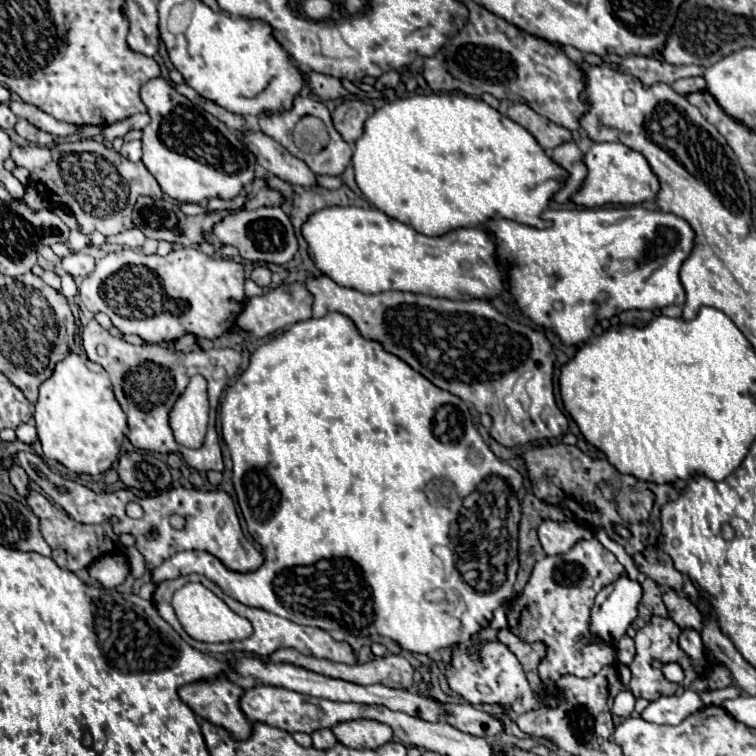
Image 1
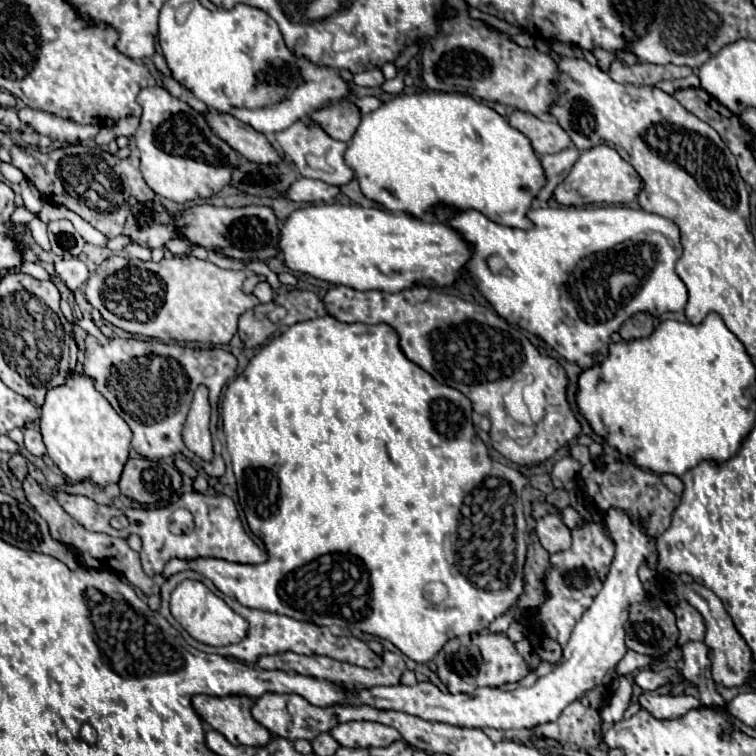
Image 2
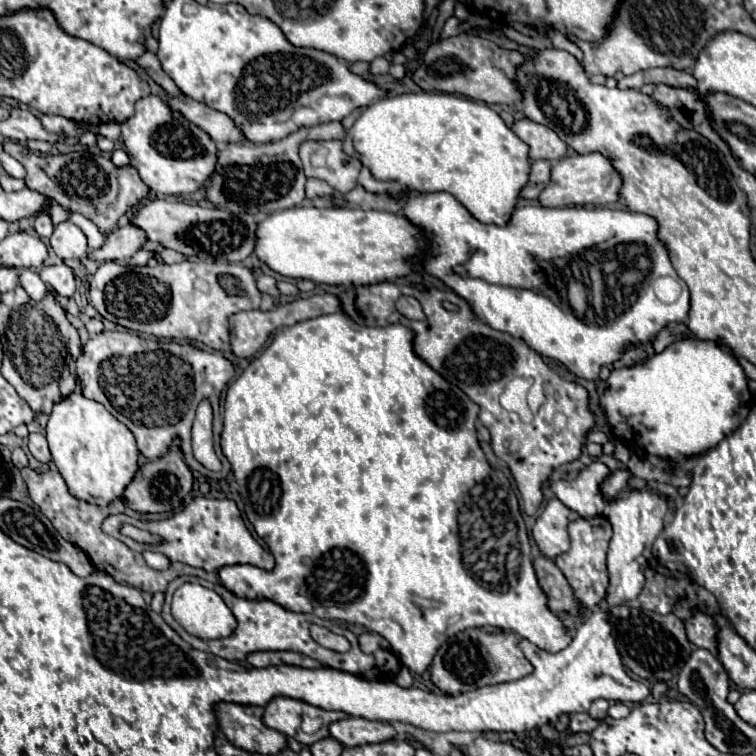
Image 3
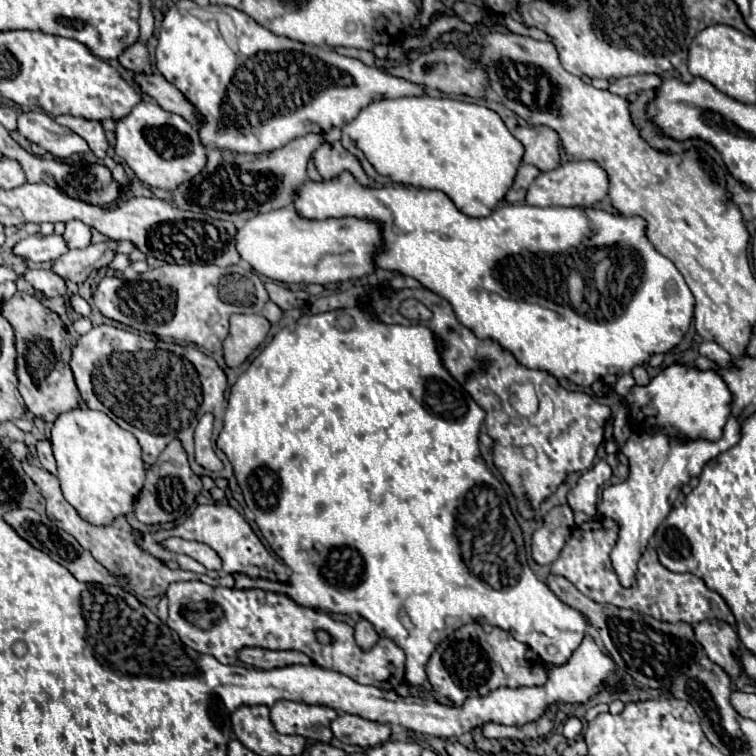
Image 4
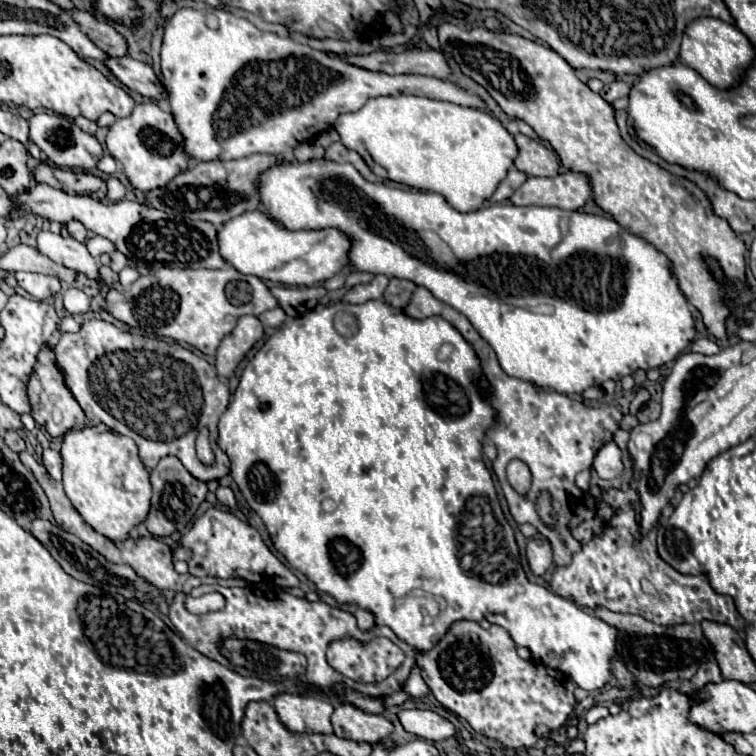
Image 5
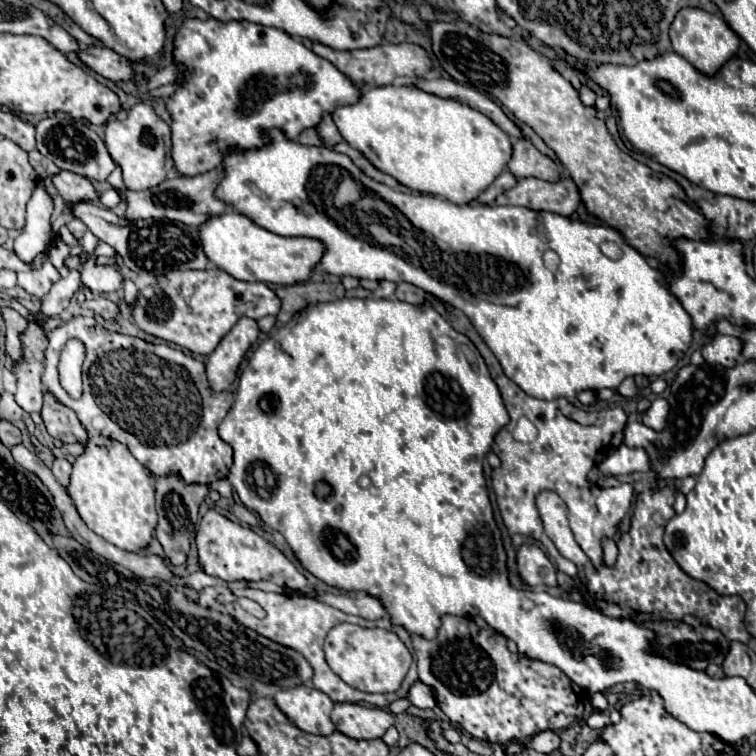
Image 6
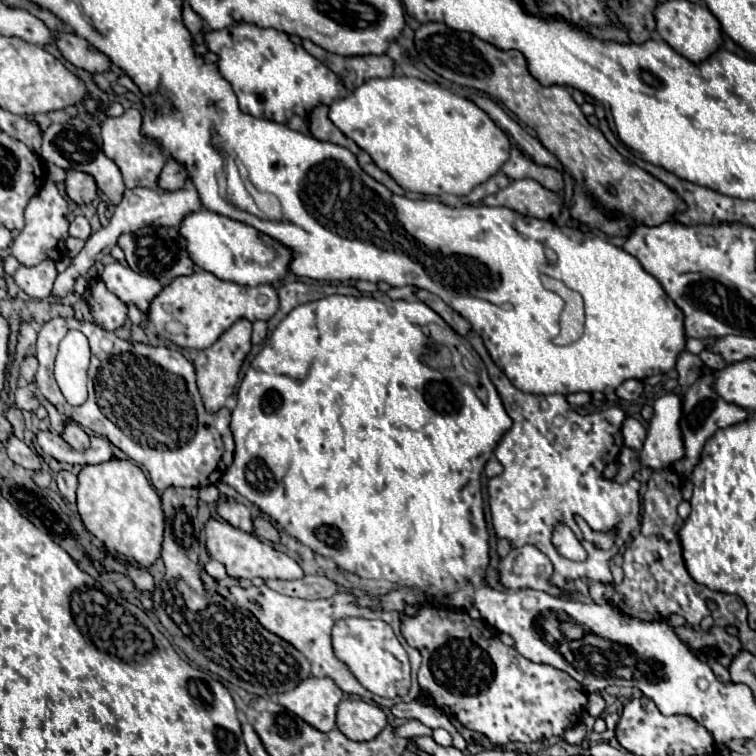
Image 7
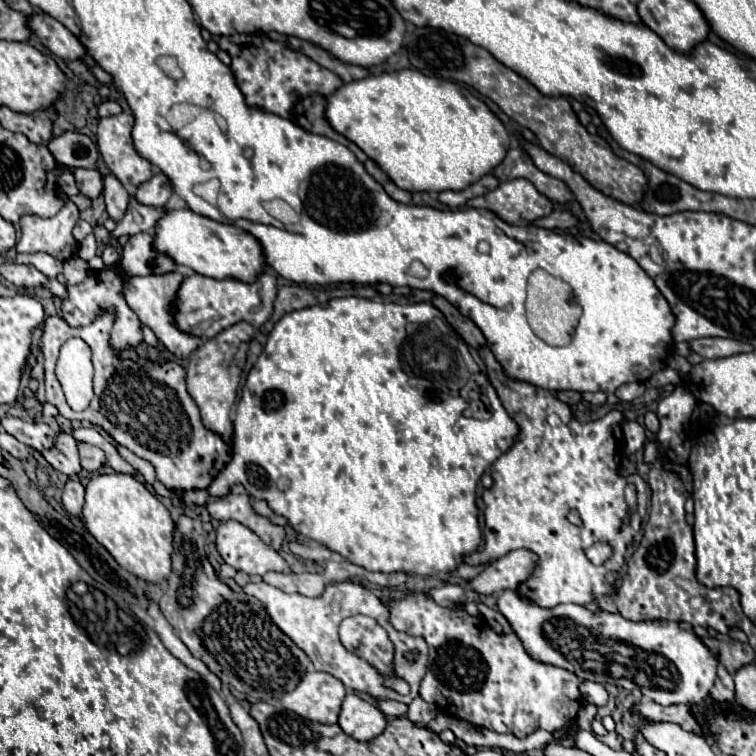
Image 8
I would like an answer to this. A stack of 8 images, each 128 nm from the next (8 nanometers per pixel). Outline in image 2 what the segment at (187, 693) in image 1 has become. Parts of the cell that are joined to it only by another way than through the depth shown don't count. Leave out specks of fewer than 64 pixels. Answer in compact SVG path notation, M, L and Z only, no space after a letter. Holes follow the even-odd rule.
M192 696L196 714L232 744L266 746L272 734L252 718L252 704L254 700L250 696Z

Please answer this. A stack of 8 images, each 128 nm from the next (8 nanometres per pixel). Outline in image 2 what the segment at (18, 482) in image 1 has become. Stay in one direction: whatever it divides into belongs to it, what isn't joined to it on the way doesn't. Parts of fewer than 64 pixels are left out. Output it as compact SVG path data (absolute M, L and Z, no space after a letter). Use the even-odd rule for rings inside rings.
M14 454L14 456L10 458L8 466L10 466L10 472L12 472L20 482L26 478L26 474L28 474L28 470L26 470L26 460L24 460L20 454Z

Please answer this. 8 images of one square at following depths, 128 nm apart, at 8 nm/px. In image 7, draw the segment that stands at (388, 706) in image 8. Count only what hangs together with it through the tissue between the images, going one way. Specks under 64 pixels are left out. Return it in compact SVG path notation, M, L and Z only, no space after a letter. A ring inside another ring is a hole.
M412 700L412 702L408 702L408 704L400 702L400 704L392 706L392 714L394 714L396 718L416 718L416 720L420 720L422 724L426 724L426 726L432 728L432 730L434 730L434 728L444 728L444 730L448 730L448 732L454 736L454 746L456 746L456 748L460 748L460 750L466 748L464 738L456 734L454 726L452 726L450 720L448 720L448 716L446 716L440 708L436 708L434 704L424 706L424 704L418 704L416 700Z

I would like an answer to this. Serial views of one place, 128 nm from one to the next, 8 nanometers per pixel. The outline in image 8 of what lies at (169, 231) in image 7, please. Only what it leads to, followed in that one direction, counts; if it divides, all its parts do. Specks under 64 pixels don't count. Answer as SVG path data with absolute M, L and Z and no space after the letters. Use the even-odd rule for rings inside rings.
M140 232L130 236L122 248L120 268L126 276L168 274L176 270L176 262L170 256L164 256L164 252L156 252L152 232Z

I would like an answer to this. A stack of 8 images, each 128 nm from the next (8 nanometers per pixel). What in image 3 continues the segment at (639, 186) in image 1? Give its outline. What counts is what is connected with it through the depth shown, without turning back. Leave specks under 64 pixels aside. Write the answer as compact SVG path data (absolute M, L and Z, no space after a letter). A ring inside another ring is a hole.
M576 154L572 158L560 158L552 166L552 178L550 184L540 194L542 206L604 206L610 202L616 202L620 198L622 180L616 168L612 168L612 162L600 154Z

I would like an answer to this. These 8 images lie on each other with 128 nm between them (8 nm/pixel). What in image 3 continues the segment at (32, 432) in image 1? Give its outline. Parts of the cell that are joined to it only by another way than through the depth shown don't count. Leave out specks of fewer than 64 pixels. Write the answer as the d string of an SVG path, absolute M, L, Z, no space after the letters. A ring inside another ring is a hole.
M30 434L30 436L28 436L28 450L30 450L30 454L32 454L38 462L48 464L48 462L52 460L50 450L48 450L48 442L46 442L46 436L44 436L44 434Z

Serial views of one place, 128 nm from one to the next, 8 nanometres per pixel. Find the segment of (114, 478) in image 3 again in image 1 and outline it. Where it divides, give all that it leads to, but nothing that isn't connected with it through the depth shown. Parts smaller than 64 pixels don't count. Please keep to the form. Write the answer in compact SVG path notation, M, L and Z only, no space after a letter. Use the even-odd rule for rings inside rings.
M70 352L56 364L52 376L40 384L34 406L36 432L44 458L58 460L76 474L102 474L118 460L126 416L112 392L108 372L104 372L100 364Z

